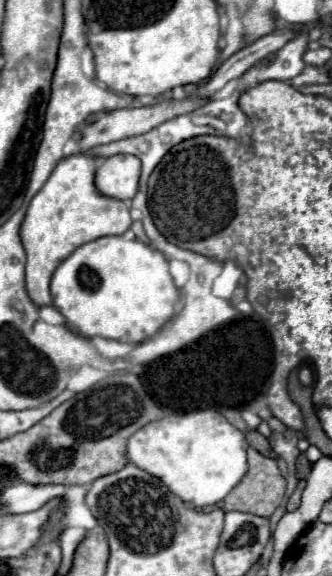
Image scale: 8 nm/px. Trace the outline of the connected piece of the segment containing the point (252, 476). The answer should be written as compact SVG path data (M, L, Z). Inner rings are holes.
M248 449L248 473L242 477L242 481L226 495L222 501L224 511L244 511L260 517L270 517L274 509L282 503L286 491L286 479L280 475L280 469L274 459L260 455L256 449Z

